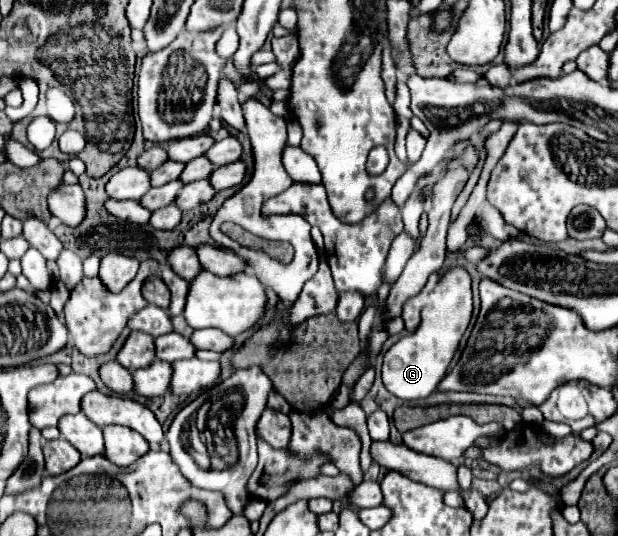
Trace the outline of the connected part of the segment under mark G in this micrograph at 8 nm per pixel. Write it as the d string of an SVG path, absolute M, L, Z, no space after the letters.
M461 264L445 268L431 296L427 298L427 304L423 306L419 328L403 336L387 350L383 360L385 388L401 400L421 400L433 394L439 386L439 380L443 380L443 376L447 374L447 368L459 348L459 342L471 322L471 314L471 274Z

